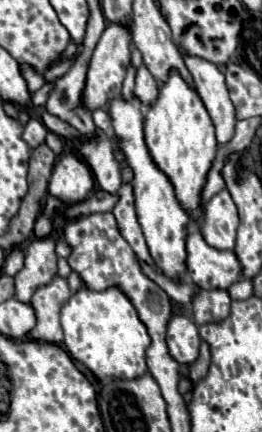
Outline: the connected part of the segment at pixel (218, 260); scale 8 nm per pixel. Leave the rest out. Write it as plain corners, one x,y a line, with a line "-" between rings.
195,223
189,225
189,237
187,237
187,273
201,289
229,289
233,283
245,279
237,255
233,251
217,251
209,247

